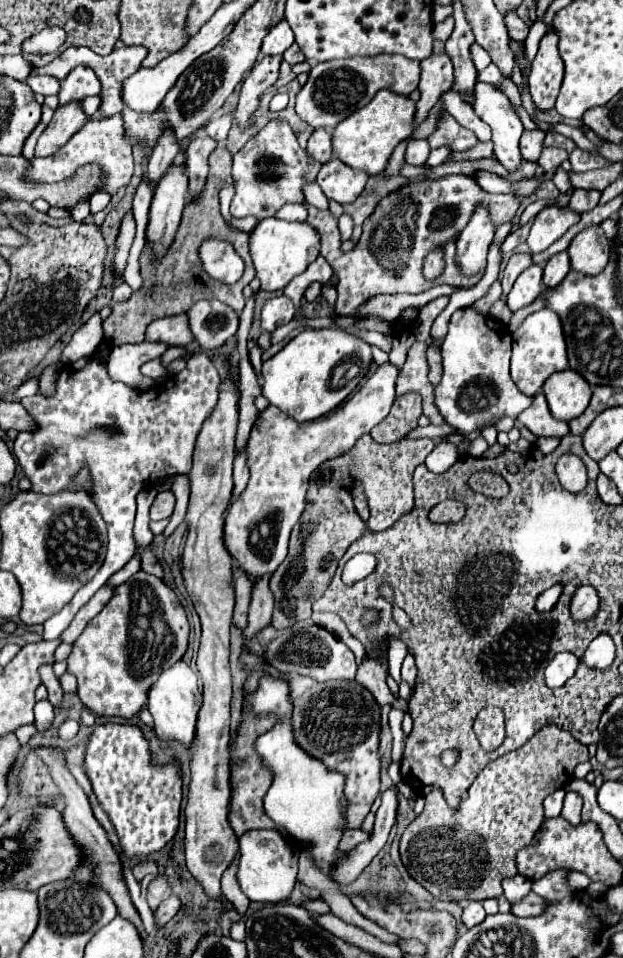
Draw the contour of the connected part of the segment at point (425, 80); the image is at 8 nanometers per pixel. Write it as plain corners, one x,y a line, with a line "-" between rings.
430,55
422,61
422,79
420,79
420,101
416,103
416,115
414,115
414,127
418,127
418,123
426,121
426,115
430,113
430,107
434,107
434,103
438,103
440,95
450,89
454,79
454,71
452,71
452,63
448,59
448,55

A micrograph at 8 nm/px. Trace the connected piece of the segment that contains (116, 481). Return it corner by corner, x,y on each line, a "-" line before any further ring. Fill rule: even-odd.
196,351
196,353
188,359
186,371
180,371
178,375
172,375
172,377
168,379
168,383
164,383
164,385
156,385
156,387
152,387
152,389
148,389
148,391
138,391
138,389
132,389
132,387
128,387
128,385
124,385
124,383
116,383
116,381
112,381
112,379
108,377
106,363
102,363
98,357
94,357
94,359
92,359
92,357
82,357
82,359
78,359
76,363
71,363
62,369
62,373
60,373
60,377
58,377
58,381
56,381
56,393
54,393
54,395
46,397
46,395
40,395
40,393
38,393
38,395
24,397
24,399
22,399
22,407
26,407
28,415
34,419
36,429
34,429
34,431
24,431
24,433
20,431
18,437
16,437
16,441
14,441
14,449
16,449
16,459
18,459
18,463
20,463
22,471
24,471
24,475
26,475
26,477
30,479
30,483
32,483
32,491
36,491
36,493
56,493
56,491
68,487
70,479
76,475
78,469
82,469
82,467
90,467
90,473
92,473
92,479
94,479
94,501
96,501
96,505
98,505
102,517
104,517
106,523
108,523
108,539
110,539
104,565
102,565
100,571
94,575
94,579
88,581
88,583
86,583
86,585
74,595
74,599
72,599
72,601
60,611
60,613
52,615
52,617
44,623
44,639
58,639
60,633
70,625
70,621
74,619
74,615
78,613
78,609
80,609
84,603
88,603
88,599
90,599
90,597
92,597
92,595
94,595
94,593
96,593
96,591
108,581
108,577
110,577
112,573
116,573
118,569
122,569
122,567
132,559
132,555
134,555
134,547
136,547
136,541
134,541
134,535
132,535
134,515
136,515
136,495
138,495
138,491
142,491
142,489
148,487
148,485
154,485
154,483
160,481
162,477
174,477
174,475
182,475
182,473
188,473
188,471
190,471
193,462
196,438
201,430
204,417
208,417
218,400
218,381
220,381
220,375
218,375
216,367
212,365
210,357
208,357
204,351

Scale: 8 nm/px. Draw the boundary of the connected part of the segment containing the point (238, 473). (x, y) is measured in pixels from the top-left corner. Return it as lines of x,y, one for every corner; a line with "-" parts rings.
242,451
234,459
234,493
232,499
238,499
238,495
246,489
248,485
248,467
246,467
246,453

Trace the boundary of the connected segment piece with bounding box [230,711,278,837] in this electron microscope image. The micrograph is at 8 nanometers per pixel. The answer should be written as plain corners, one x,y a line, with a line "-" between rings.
246,711
246,715
242,715
242,727
238,733
238,741
236,741
236,749
230,751
230,759
232,759
232,811
230,811
230,821
232,821
232,829
234,833
240,837
244,831
250,829
278,829
274,825
274,821
264,813
262,809
262,797
266,795
272,775
258,763
260,757
254,751
254,739
268,731
274,725
274,717
254,717

